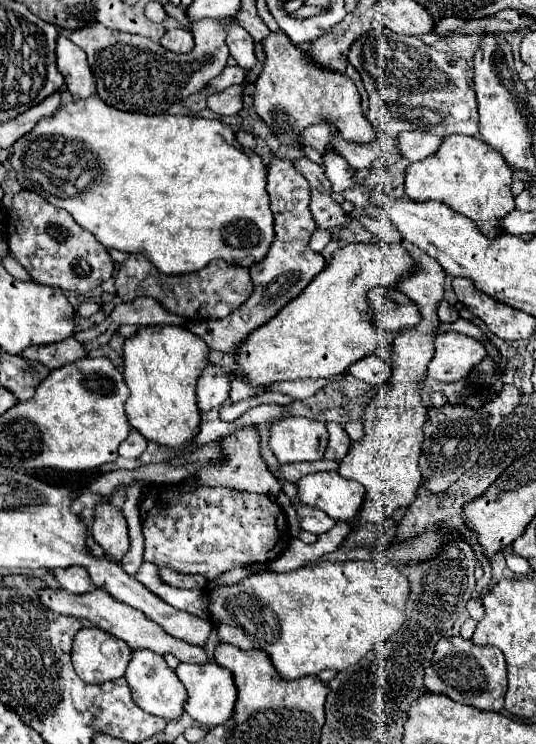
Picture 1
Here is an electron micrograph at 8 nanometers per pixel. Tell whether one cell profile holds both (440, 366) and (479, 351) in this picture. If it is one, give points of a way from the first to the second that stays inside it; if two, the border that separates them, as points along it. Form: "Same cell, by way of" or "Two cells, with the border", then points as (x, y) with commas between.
Same cell, by way of (458, 361)

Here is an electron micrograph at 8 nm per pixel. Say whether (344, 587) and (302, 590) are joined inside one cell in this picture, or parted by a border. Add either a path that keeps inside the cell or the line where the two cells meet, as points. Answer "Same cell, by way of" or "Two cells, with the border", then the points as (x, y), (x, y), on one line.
Same cell, by way of (338, 581), (333, 587)

